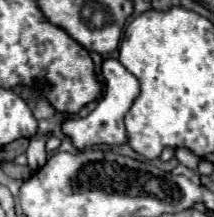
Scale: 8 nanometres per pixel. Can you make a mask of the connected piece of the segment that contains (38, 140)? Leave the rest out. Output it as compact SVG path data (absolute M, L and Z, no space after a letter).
M45 133L45 135L35 135L31 141L29 141L29 147L27 147L27 165L37 171L39 167L45 165L47 161L47 151L45 151L45 141L51 137L51 133Z

